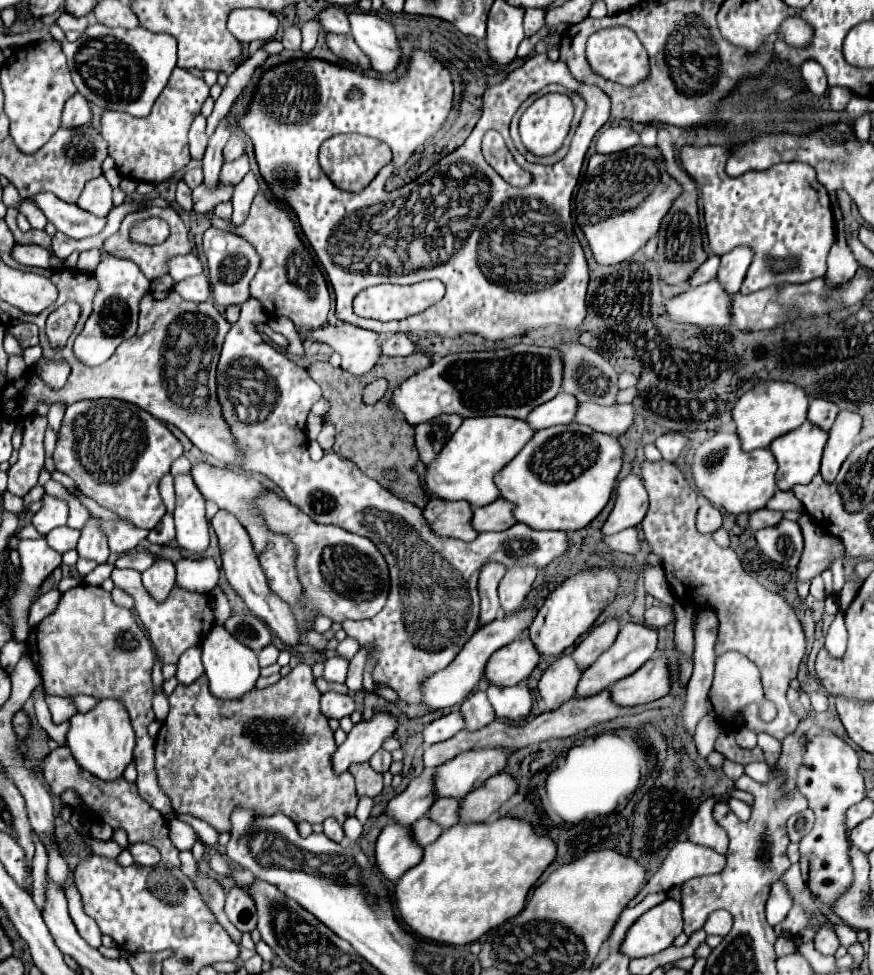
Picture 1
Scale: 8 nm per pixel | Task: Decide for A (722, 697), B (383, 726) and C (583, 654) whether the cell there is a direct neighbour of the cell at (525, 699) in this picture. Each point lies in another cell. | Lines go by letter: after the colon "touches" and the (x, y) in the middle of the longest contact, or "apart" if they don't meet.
A: apart
B: apart
C: apart

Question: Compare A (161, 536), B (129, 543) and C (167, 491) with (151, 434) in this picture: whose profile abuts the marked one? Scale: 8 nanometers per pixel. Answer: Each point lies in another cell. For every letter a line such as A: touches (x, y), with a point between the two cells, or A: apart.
A: touches (159, 521)
B: touches (139, 527)
C: touches (160, 493)

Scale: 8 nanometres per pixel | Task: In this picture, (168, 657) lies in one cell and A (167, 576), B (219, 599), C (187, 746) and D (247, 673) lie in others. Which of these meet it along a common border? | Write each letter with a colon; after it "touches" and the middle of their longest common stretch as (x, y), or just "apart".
A: touches (151, 594)
B: touches (212, 608)
C: apart
D: touches (207, 634)

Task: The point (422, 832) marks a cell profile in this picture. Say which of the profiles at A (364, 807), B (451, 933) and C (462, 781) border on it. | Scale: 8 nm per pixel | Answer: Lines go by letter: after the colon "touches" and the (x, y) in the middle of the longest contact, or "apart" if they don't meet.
A: apart
B: touches (435, 840)
C: apart

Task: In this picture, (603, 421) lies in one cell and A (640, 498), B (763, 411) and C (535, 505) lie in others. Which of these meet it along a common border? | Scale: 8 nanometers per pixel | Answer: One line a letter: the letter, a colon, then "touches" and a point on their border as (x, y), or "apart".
A: apart
B: apart
C: touches (594, 429)

